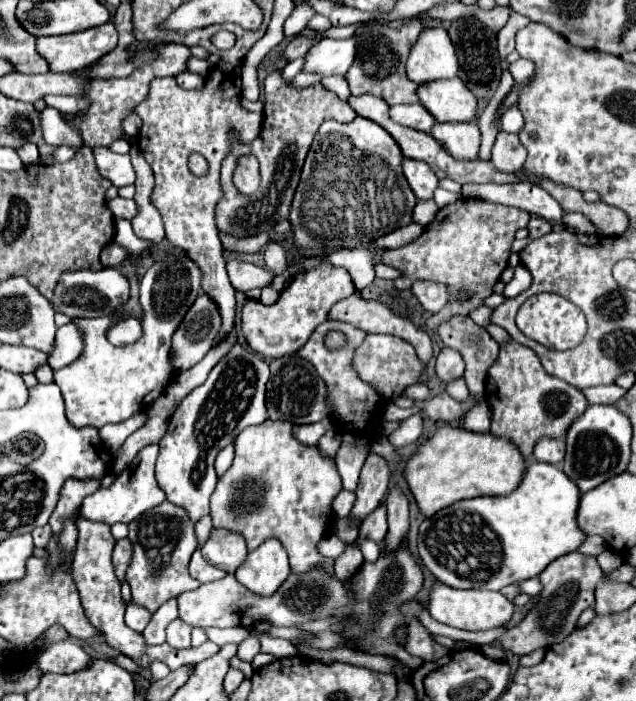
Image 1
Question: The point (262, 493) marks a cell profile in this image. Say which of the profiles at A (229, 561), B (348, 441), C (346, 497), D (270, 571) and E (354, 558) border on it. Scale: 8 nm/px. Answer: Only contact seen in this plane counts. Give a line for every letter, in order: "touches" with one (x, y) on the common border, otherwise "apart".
A: touches (235, 533)
B: touches (338, 472)
C: touches (332, 504)
D: touches (281, 545)
E: touches (334, 569)

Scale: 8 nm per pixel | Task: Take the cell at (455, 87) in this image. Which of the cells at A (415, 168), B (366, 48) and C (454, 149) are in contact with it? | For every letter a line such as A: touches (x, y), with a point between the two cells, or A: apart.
A: apart
B: touches (417, 93)
C: touches (455, 122)

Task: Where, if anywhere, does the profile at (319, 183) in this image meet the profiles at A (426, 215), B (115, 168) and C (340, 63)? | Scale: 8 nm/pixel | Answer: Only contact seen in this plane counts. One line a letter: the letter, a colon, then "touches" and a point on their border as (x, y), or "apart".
A: touches (413, 210)
B: apart
C: apart

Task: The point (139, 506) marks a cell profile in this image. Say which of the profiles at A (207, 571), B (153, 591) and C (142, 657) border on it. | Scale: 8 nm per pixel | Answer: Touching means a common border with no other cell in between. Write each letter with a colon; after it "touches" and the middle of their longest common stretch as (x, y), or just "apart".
A: apart
B: touches (147, 511)
C: touches (94, 521)

